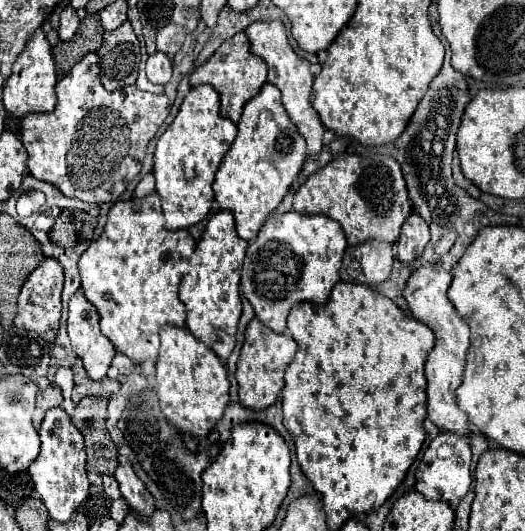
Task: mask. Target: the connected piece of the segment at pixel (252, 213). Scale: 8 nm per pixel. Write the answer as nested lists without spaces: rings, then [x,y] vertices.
[[[265,83],[261,91],[245,103],[243,115],[237,123],[239,133],[231,149],[225,153],[219,171],[215,175],[213,191],[221,209],[227,209],[235,217],[235,229],[241,239],[255,239],[267,215],[277,209],[291,183],[299,175],[305,163],[305,139],[301,139],[297,127],[285,115],[281,93],[275,85]]]

